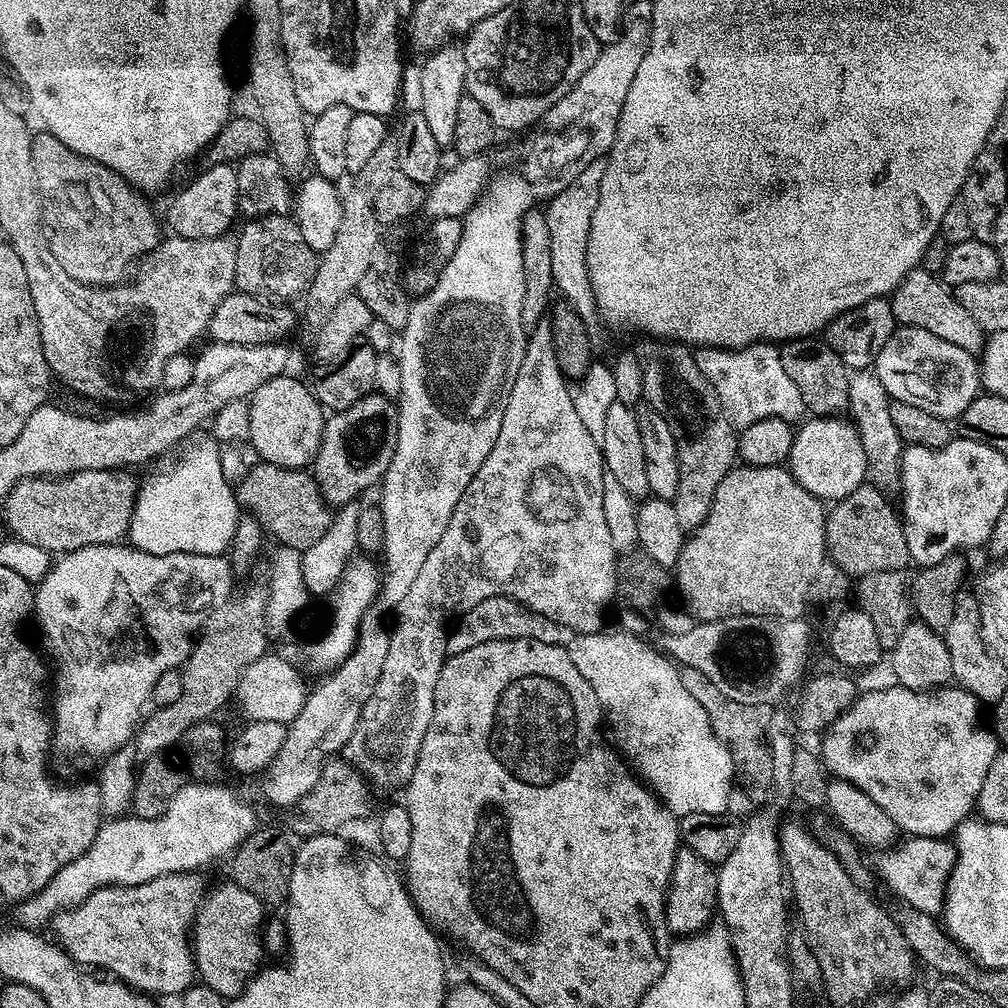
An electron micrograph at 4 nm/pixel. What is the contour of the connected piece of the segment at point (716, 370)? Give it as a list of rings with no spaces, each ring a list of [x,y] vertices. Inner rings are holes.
[[[761,342],[745,348],[700,346],[694,355],[698,370],[702,370],[704,377],[714,386],[733,428],[739,430],[774,417],[796,422],[805,415],[802,394],[798,394],[798,386],[794,386],[790,374],[786,374],[780,361],[780,349],[775,343]]]

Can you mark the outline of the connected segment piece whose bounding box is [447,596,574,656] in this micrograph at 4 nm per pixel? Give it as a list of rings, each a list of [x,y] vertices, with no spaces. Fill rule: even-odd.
[[[510,596],[486,598],[482,602],[478,602],[478,606],[463,613],[455,623],[451,625],[450,631],[447,633],[448,656],[457,656],[462,654],[462,650],[470,650],[470,646],[478,646],[482,642],[490,640],[533,640],[534,642],[567,646],[572,643],[574,635],[571,628],[528,608],[522,601]]]

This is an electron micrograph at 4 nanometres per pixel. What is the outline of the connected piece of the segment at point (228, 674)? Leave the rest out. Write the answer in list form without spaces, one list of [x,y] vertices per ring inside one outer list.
[[[263,583],[252,584],[244,593],[233,595],[220,608],[212,611],[212,618],[207,620],[201,628],[196,643],[193,645],[191,654],[184,661],[180,677],[182,678],[182,693],[170,707],[155,707],[149,711],[141,721],[139,728],[134,736],[134,743],[139,755],[151,757],[165,753],[166,748],[176,745],[183,739],[186,730],[192,725],[200,724],[206,719],[211,719],[214,712],[218,711],[233,695],[236,684],[235,680],[239,677],[243,669],[254,662],[260,656],[267,653],[267,644],[270,643],[267,635],[267,587]]]

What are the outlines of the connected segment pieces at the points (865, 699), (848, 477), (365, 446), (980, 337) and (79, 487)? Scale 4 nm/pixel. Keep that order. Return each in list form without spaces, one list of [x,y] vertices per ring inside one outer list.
[[[941,686],[921,690],[919,688],[891,687],[892,688],[876,688],[873,692],[861,691],[851,706],[827,727],[822,736],[824,737],[824,741],[820,744],[821,749],[819,748],[818,755],[825,769],[827,769],[833,777],[850,782],[854,786],[858,786],[858,790],[870,794],[870,798],[874,798],[874,802],[878,802],[878,806],[882,806],[882,810],[886,810],[886,814],[890,814],[890,818],[894,818],[896,827],[901,833],[907,834],[909,837],[947,837],[949,834],[955,833],[956,827],[959,826],[962,821],[969,819],[969,817],[973,815],[974,809],[977,807],[980,791],[982,790],[982,782],[986,782],[986,774],[990,774],[990,766],[998,754],[998,741],[995,731],[988,729],[987,732],[982,725],[976,724],[980,720],[982,705],[980,701],[973,698],[965,688],[959,686]]]
[[[817,416],[808,418],[795,429],[790,454],[786,461],[786,467],[792,473],[792,477],[802,485],[802,487],[816,497],[821,502],[835,502],[854,494],[854,490],[861,488],[868,474],[866,466],[866,450],[862,448],[862,438],[854,423],[847,419],[836,416]]]
[[[369,394],[364,396],[354,406],[350,406],[341,412],[331,413],[327,417],[323,433],[319,439],[320,449],[314,457],[314,475],[316,484],[324,495],[324,501],[330,506],[339,506],[351,500],[357,500],[362,496],[366,488],[372,488],[381,483],[394,458],[396,449],[396,435],[398,434],[397,405],[389,397],[381,394]]]
[[[917,266],[904,275],[900,285],[891,293],[890,299],[892,312],[901,325],[920,327],[973,354],[983,352],[986,341],[984,329],[974,318],[974,314],[970,314],[970,310],[962,306],[953,289],[945,284],[939,275]]]
[[[92,469],[68,476],[36,476],[14,485],[2,500],[11,535],[49,554],[123,541],[138,495],[138,483],[128,474],[124,470]]]

